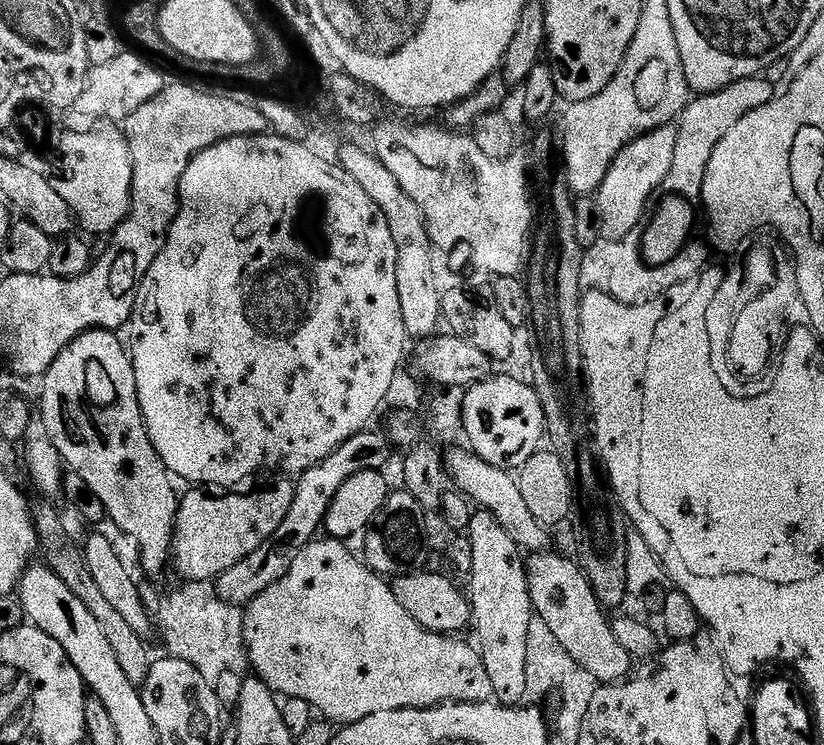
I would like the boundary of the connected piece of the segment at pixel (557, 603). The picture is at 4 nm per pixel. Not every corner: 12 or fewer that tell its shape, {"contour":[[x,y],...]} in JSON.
{"contour":[[575,559],[526,560],[532,611],[601,685],[629,679]]}

